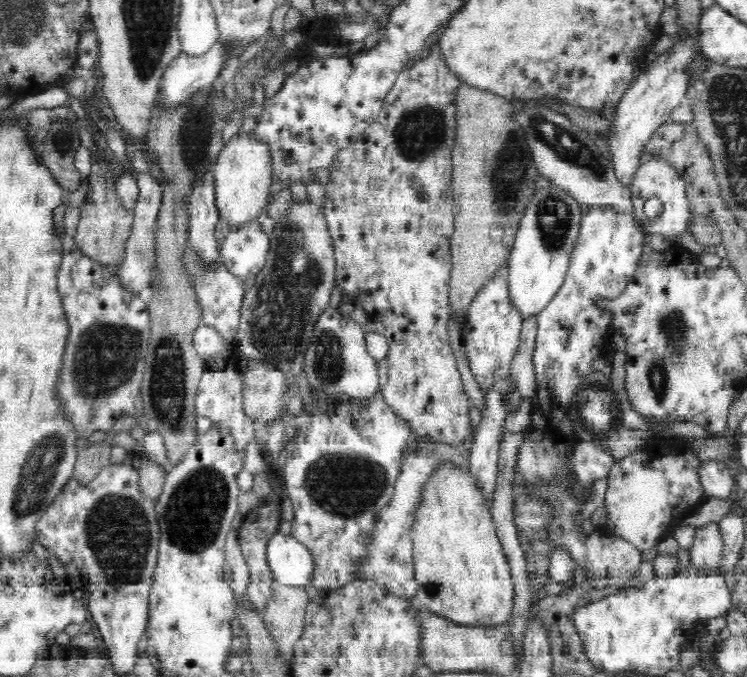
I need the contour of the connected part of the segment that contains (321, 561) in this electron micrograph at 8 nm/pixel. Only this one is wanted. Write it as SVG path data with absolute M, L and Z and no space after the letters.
M379 386L370 398L353 400L349 396L349 400L346 398L344 404L338 404L338 412L334 412L334 414L324 412L316 416L303 412L300 416L295 417L286 413L279 419L269 422L261 431L256 432L256 438L254 438L253 442L257 444L258 449L265 453L268 464L273 464L274 469L281 468L281 472L283 472L283 482L285 482L285 488L287 489L287 494L289 494L294 510L294 518L291 522L291 534L302 542L302 544L305 544L314 555L315 567L311 584L315 588L319 590L336 588L336 586L340 586L344 582L356 580L356 574L360 572L363 564L367 563L367 560L371 557L371 552L373 551L373 534L376 530L376 521L379 517L378 513L383 508L386 508L392 500L392 495L395 491L395 482L398 474L400 474L403 449L406 445L412 443L413 435L414 433L409 422L387 403Z

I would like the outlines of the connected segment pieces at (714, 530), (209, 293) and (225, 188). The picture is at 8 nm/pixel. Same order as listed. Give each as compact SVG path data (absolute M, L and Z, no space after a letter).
M708 522L698 527L695 539L689 548L691 561L700 572L717 572L722 558L723 538L719 522Z
M190 250L187 252L185 261L187 269L195 273L195 287L200 305L202 305L203 324L216 327L216 330L225 338L225 342L235 343L236 331L239 326L238 318L241 316L241 305L245 296L243 282L222 267L221 262L211 273L204 273Z
M255 129L246 133L234 135L224 148L220 151L216 166L213 170L213 180L215 182L215 200L218 206L219 216L230 224L230 228L238 227L242 222L256 219L265 205L270 200L270 186L274 173L274 162L272 151L267 140L262 140Z

